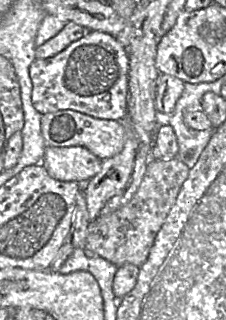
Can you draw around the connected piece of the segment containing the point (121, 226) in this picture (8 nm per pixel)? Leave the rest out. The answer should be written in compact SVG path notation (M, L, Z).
M177 158L153 159L147 166L143 180L132 199L118 210L91 220L86 248L117 267L124 264L138 266L147 260L155 237L161 229L179 191L189 175L190 168Z

